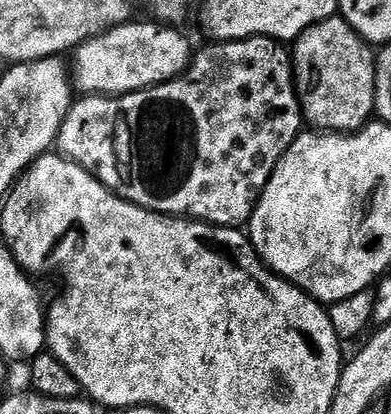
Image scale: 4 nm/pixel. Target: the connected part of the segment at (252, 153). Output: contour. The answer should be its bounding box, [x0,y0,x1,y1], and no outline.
[55,36,303,226]

